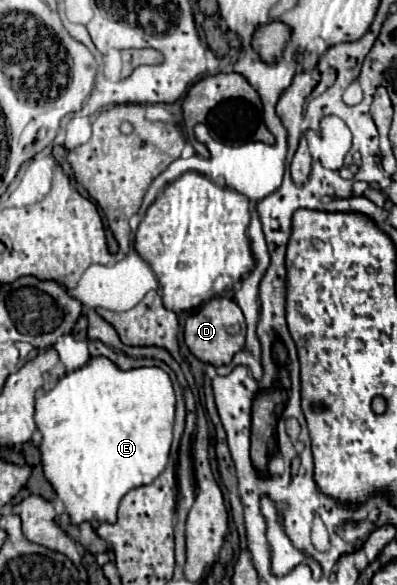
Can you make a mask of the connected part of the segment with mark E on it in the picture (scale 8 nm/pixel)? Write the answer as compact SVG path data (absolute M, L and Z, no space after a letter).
M96 356L82 368L64 374L54 388L36 398L36 426L42 434L40 456L46 480L64 502L72 524L86 520L116 522L122 496L150 484L162 474L170 454L174 424L174 390L170 376L158 366L120 370L110 358Z

